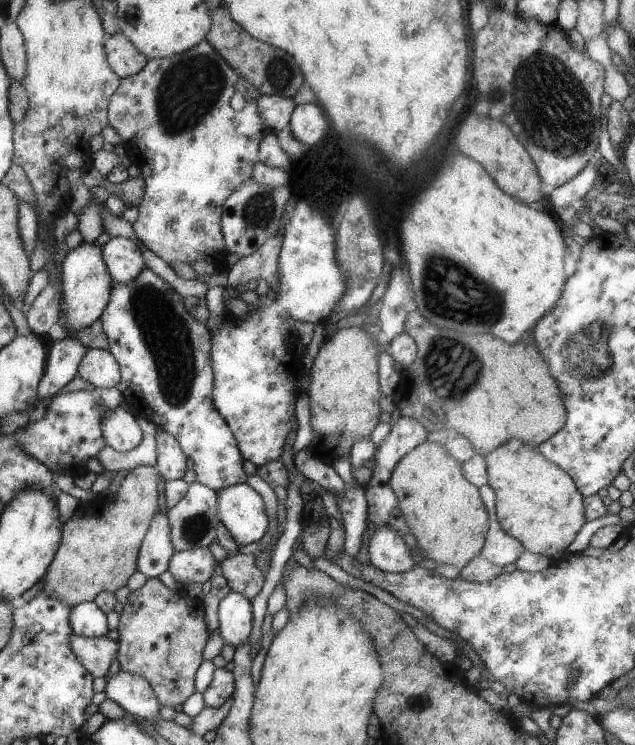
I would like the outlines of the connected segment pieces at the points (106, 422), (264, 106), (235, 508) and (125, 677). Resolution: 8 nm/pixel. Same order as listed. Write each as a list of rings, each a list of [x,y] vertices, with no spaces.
[[[113,406],[101,414],[101,434],[106,446],[115,452],[127,452],[141,442],[141,430],[132,410],[123,410]]]
[[[260,95],[257,101],[259,118],[268,132],[276,133],[285,127],[295,108],[293,97]]]
[[[237,483],[217,492],[217,516],[240,548],[256,543],[267,531],[266,508],[255,490],[246,483]]]
[[[118,670],[111,678],[105,678],[105,681],[106,698],[119,704],[127,715],[151,722],[157,718],[162,706],[144,678]]]

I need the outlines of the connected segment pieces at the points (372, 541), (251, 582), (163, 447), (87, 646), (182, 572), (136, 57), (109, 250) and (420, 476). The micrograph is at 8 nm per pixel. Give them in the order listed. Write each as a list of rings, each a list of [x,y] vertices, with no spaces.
[[[387,526],[373,528],[366,544],[368,562],[377,570],[387,573],[402,573],[411,570],[414,563],[409,554],[409,548],[395,530],[387,530]]]
[[[237,553],[217,562],[229,590],[239,592],[241,596],[251,601],[257,596],[264,578],[260,570],[255,567],[254,558],[254,554],[251,553]]]
[[[156,428],[155,442],[155,474],[157,474],[163,482],[181,479],[186,471],[185,462],[187,458],[185,454],[183,454],[179,442],[177,442],[171,434],[163,432],[161,428]]]
[[[72,635],[69,638],[69,648],[93,677],[104,677],[111,660],[116,658],[117,641],[105,635],[97,638]]]
[[[207,547],[173,552],[167,563],[167,572],[173,576],[178,586],[203,584],[213,573],[215,559]]]
[[[119,32],[105,37],[103,50],[109,68],[120,79],[137,74],[148,61],[143,54],[139,54],[139,50],[123,36],[123,33]]]
[[[121,236],[111,237],[102,245],[101,258],[117,285],[131,282],[144,267],[140,247]]]
[[[425,440],[409,450],[391,471],[388,482],[396,494],[398,507],[405,518],[409,533],[413,534],[417,548],[426,559],[433,560],[435,564],[449,564],[460,569],[480,552],[489,524],[487,511],[479,498],[477,488],[467,482],[459,462],[449,455],[442,444]]]

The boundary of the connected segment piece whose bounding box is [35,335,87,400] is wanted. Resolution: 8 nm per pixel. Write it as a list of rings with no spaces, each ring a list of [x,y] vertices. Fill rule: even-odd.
[[[71,335],[54,341],[46,356],[45,370],[37,384],[35,398],[43,400],[59,393],[59,390],[76,375],[79,361],[85,352],[85,346]]]

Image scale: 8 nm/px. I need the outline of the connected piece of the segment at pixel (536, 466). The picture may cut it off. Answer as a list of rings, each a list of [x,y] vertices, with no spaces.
[[[519,438],[489,452],[485,470],[487,486],[495,495],[495,516],[501,530],[518,540],[527,552],[554,559],[562,556],[586,522],[583,496],[567,473]]]

